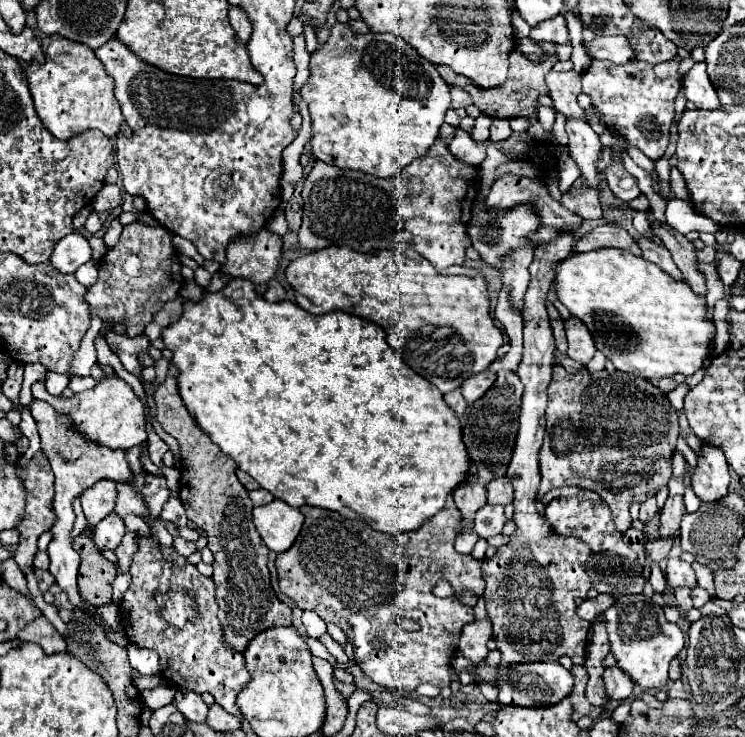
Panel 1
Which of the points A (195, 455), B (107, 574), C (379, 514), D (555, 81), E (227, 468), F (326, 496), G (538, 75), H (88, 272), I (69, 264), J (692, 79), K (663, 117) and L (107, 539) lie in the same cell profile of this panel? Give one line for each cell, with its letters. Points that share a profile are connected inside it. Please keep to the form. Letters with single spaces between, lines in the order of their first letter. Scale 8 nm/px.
A E
B
C F
D
G
H
I
J
K
L

